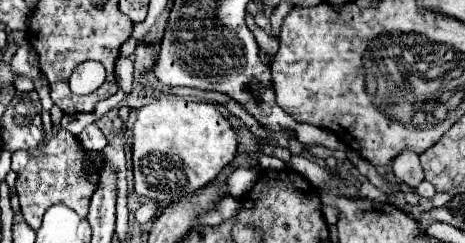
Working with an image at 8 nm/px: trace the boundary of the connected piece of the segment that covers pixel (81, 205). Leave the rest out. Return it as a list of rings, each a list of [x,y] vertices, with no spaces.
[[[60,129],[46,145],[32,149],[30,153],[34,155],[34,159],[16,179],[16,191],[20,197],[24,221],[28,225],[40,225],[46,209],[56,203],[64,203],[80,217],[86,217],[90,197],[98,187],[98,171],[90,165],[80,141],[70,131]]]

